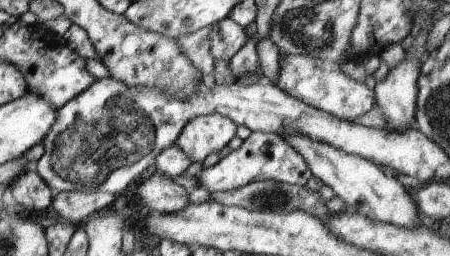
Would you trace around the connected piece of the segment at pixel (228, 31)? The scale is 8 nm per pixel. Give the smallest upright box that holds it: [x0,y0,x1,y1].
[208,17,246,60]

